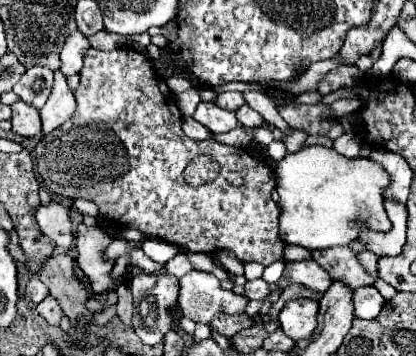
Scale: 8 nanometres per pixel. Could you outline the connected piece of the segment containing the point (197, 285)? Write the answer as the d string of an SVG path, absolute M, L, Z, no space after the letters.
M190 271L178 279L178 305L184 317L196 323L209 324L217 313L244 313L246 297L220 289L220 281L212 273Z

